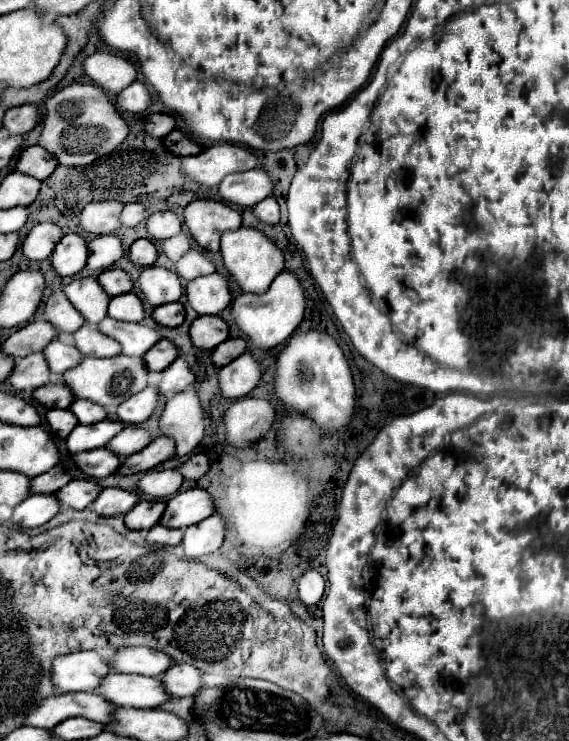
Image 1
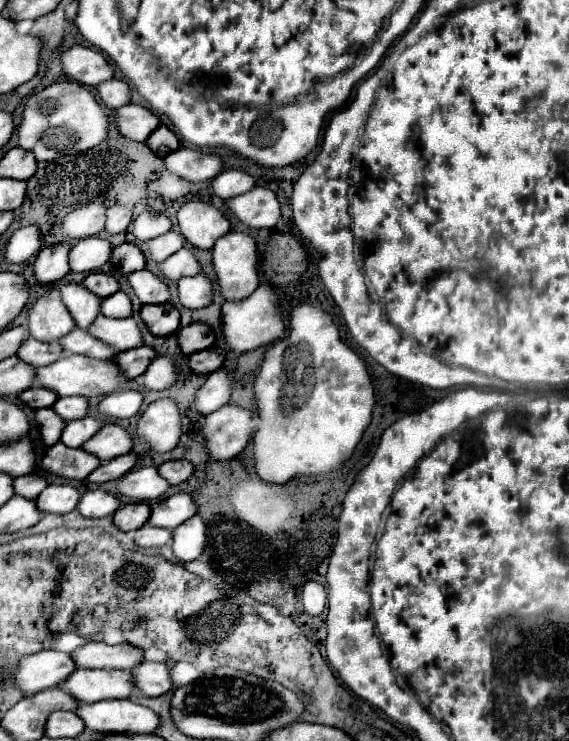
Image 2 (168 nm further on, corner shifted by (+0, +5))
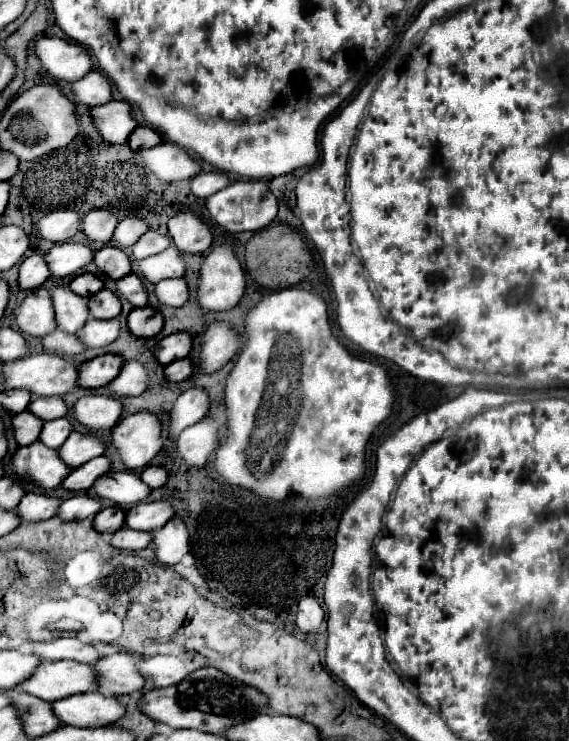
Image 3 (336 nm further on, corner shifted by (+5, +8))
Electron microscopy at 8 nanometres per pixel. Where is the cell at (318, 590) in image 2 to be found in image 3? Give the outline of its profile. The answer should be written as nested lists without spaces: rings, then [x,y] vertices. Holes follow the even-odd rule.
[[[303,597],[299,601],[299,611],[297,611],[297,629],[301,633],[315,633],[319,625],[325,619],[323,607],[317,603],[315,597]]]

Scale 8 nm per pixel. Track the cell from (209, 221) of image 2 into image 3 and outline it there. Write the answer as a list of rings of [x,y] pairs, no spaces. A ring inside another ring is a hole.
[[[181,211],[169,219],[169,235],[175,247],[183,253],[205,253],[211,247],[213,235],[209,227],[191,211]]]

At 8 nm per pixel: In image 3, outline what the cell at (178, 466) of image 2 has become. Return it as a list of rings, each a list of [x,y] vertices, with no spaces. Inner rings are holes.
[[[149,465],[149,467],[145,467],[145,469],[141,471],[139,479],[141,479],[145,485],[149,485],[151,489],[157,489],[157,487],[161,487],[161,485],[167,481],[167,471],[165,471],[163,467],[153,467],[153,465]]]

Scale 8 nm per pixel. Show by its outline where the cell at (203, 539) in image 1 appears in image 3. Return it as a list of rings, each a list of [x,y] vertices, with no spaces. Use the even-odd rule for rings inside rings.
[[[171,517],[161,529],[153,531],[151,547],[163,565],[175,565],[185,553],[189,553],[189,535],[181,517]]]

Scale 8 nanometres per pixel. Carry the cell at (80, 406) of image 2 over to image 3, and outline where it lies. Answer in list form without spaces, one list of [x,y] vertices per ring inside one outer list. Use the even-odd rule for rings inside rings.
[[[39,397],[39,399],[31,401],[27,411],[31,411],[33,415],[37,415],[43,421],[51,421],[51,419],[65,417],[67,405],[63,403],[61,397]]]

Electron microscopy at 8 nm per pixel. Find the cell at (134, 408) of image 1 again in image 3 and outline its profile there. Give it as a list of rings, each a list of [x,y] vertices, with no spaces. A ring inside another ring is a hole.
[[[87,395],[73,405],[75,419],[85,425],[89,431],[107,431],[121,417],[121,403],[115,397],[105,395]]]

